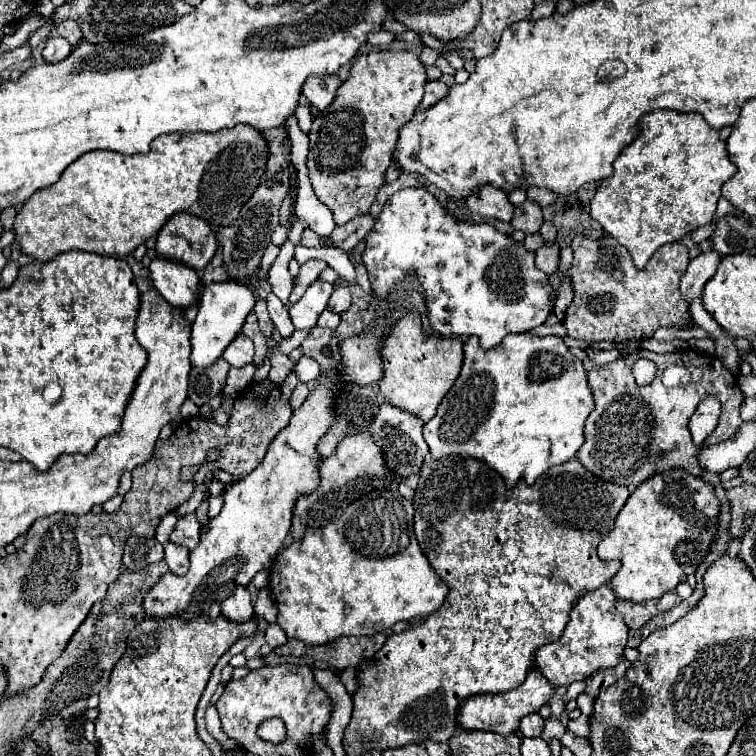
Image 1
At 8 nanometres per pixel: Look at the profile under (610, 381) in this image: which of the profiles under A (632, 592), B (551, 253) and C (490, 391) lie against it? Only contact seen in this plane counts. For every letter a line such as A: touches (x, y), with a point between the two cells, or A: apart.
A: touches (682, 468)
B: apart
C: touches (588, 415)

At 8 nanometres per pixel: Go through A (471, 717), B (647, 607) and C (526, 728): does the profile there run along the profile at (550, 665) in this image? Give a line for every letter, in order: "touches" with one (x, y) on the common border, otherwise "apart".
A: touches (544, 677)
B: touches (620, 613)
C: apart

